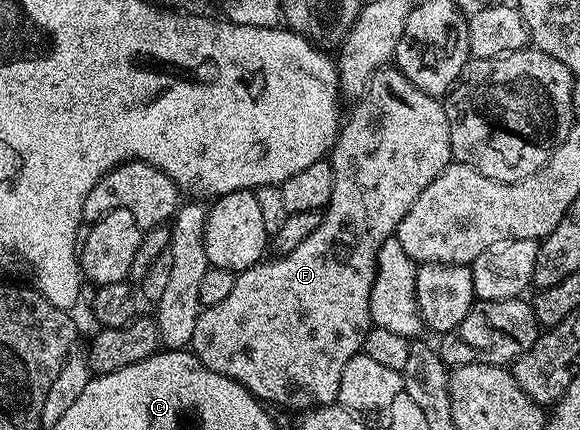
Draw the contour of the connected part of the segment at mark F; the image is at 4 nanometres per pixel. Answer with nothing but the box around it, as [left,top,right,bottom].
[191,67,453,411]

